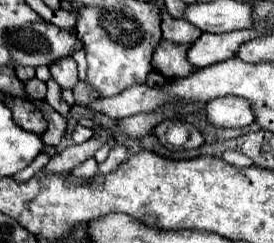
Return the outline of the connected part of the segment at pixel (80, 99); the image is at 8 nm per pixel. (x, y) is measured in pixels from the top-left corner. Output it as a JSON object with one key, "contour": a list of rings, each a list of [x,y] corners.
{"contour":[[[77,81],[77,85],[73,87],[73,97],[75,97],[75,105],[89,105],[91,101],[97,99],[97,91],[85,83],[85,81]]]}

